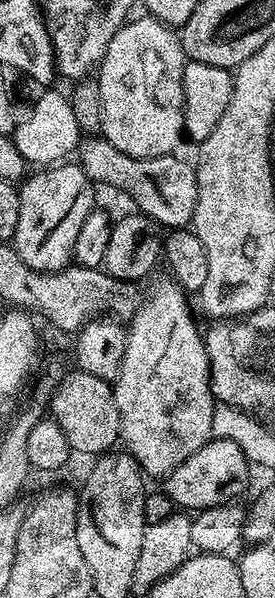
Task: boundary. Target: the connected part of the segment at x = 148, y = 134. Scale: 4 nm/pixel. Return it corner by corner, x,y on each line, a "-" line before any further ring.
145,18
122,24
96,68
102,102
101,138
137,159
169,155
184,139
186,51
171,28
156,18

